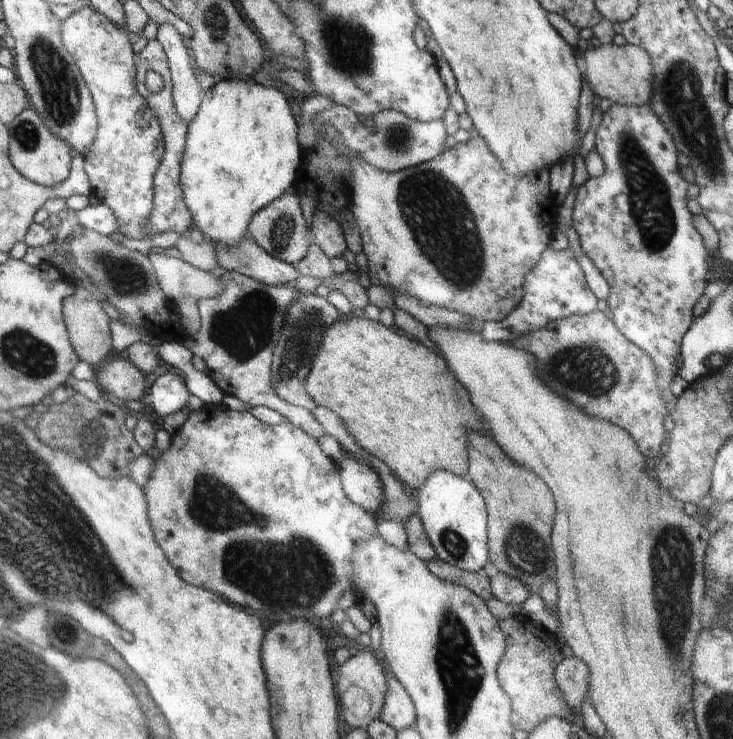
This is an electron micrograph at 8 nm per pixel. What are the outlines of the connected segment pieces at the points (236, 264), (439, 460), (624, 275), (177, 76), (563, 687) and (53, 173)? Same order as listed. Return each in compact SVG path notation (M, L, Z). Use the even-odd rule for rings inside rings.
M248 236L238 246L216 244L218 264L228 271L236 271L267 285L288 285L300 276L293 265L270 256Z
M361 314L342 316L326 330L326 338L322 340L322 348L314 360L314 372L310 372L305 389L317 405L332 408L346 422L358 444L376 458L382 458L382 462L386 462L386 466L390 466L412 492L420 488L432 470L438 468L468 477L468 432L476 430L488 434L488 430L482 426L482 416L474 412L468 392L452 376L436 352Z
M612 103L608 112L602 116L602 122L598 126L598 132L596 132L596 144L594 144L596 152L602 156L604 160L604 173L600 178L590 178L586 180L580 188L578 188L578 196L576 196L576 202L574 202L574 208L572 212L573 216L573 228L578 234L578 238L581 244L581 249L584 254L590 258L590 262L596 266L596 270L602 274L604 280L608 283L610 288L609 297L607 299L608 306L614 314L614 324L618 326L618 330L626 336L630 342L633 342L636 346L639 346L642 350L650 353L654 362L659 366L659 388L665 396L665 405L667 406L667 412L672 412L675 406L676 397L672 395L669 389L669 385L672 383L674 376L678 374L678 363L676 362L676 356L678 356L680 350L680 343L685 332L690 328L693 321L692 310L694 310L694 304L698 302L698 298L702 296L704 287L706 286L706 270L708 270L708 250L704 244L702 235L695 229L693 218L694 215L688 209L686 200L688 200L688 187L691 182L685 179L683 172L680 172L680 164L678 164L678 150L674 148L674 140L670 138L670 134L666 132L664 124L656 118L656 113L651 109L650 104L645 105L624 105L620 106L618 103Z
M161 24L157 30L157 40L163 46L169 62L174 106L178 116L188 126L198 112L202 90L196 79L191 51L184 46L180 35L170 24Z
M574 655L563 657L554 669L554 678L574 714L580 715L582 701L589 696L589 668Z
M31 106L26 107L8 126L9 154L13 165L27 179L45 187L61 185L68 180L70 162L73 162L70 148L64 140L58 138L44 123L44 120Z

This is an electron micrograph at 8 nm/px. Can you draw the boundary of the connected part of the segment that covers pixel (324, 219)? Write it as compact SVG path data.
M322 209L313 212L311 222L312 242L318 243L329 259L342 257L347 244L340 222Z

